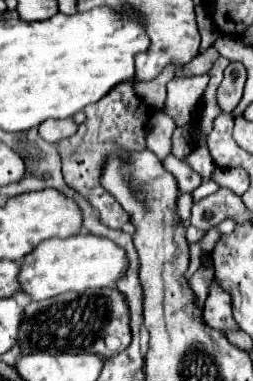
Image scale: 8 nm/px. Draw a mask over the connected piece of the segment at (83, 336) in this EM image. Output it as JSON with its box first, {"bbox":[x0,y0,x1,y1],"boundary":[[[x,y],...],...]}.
{"bbox":[17,288,131,358],"boundary":[[[97,288],[81,294],[61,294],[43,302],[31,302],[23,310],[17,344],[23,354],[31,352],[89,352],[101,358],[123,352],[131,342],[129,312],[117,288]]]}

